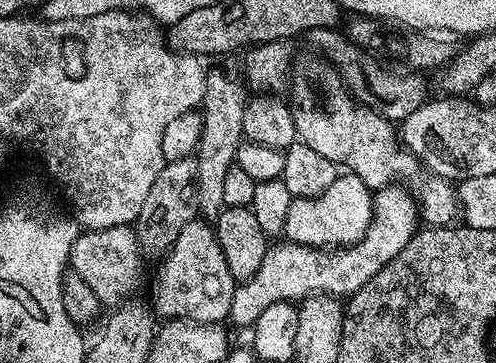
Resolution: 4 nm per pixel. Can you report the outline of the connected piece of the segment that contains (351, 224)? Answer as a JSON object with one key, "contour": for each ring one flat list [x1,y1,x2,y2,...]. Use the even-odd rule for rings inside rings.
{"contour":[[351,173,337,174,335,181,321,195,293,198,286,212,283,238,289,243,321,249,336,249,341,245,357,243,372,220,373,198,373,192,358,176]]}

